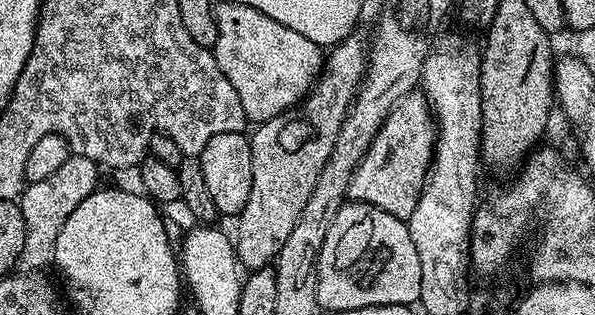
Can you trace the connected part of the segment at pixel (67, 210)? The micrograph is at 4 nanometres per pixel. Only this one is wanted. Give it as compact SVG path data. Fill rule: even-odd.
M71 156L48 179L40 179L40 183L29 183L22 190L20 204L26 234L24 235L24 251L22 252L21 268L26 271L42 271L54 265L56 255L56 239L64 223L68 223L68 215L88 199L88 195L99 188L98 173L100 166L87 157Z

